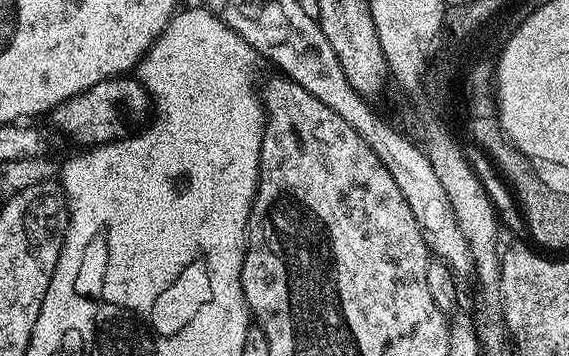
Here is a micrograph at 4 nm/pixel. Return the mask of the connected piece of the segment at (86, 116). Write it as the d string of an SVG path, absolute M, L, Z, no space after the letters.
M126 74L115 76L113 80L100 82L78 96L65 100L52 113L55 126L85 146L110 144L114 140L124 140L127 136L135 135L151 119L152 101L141 79L130 78Z

